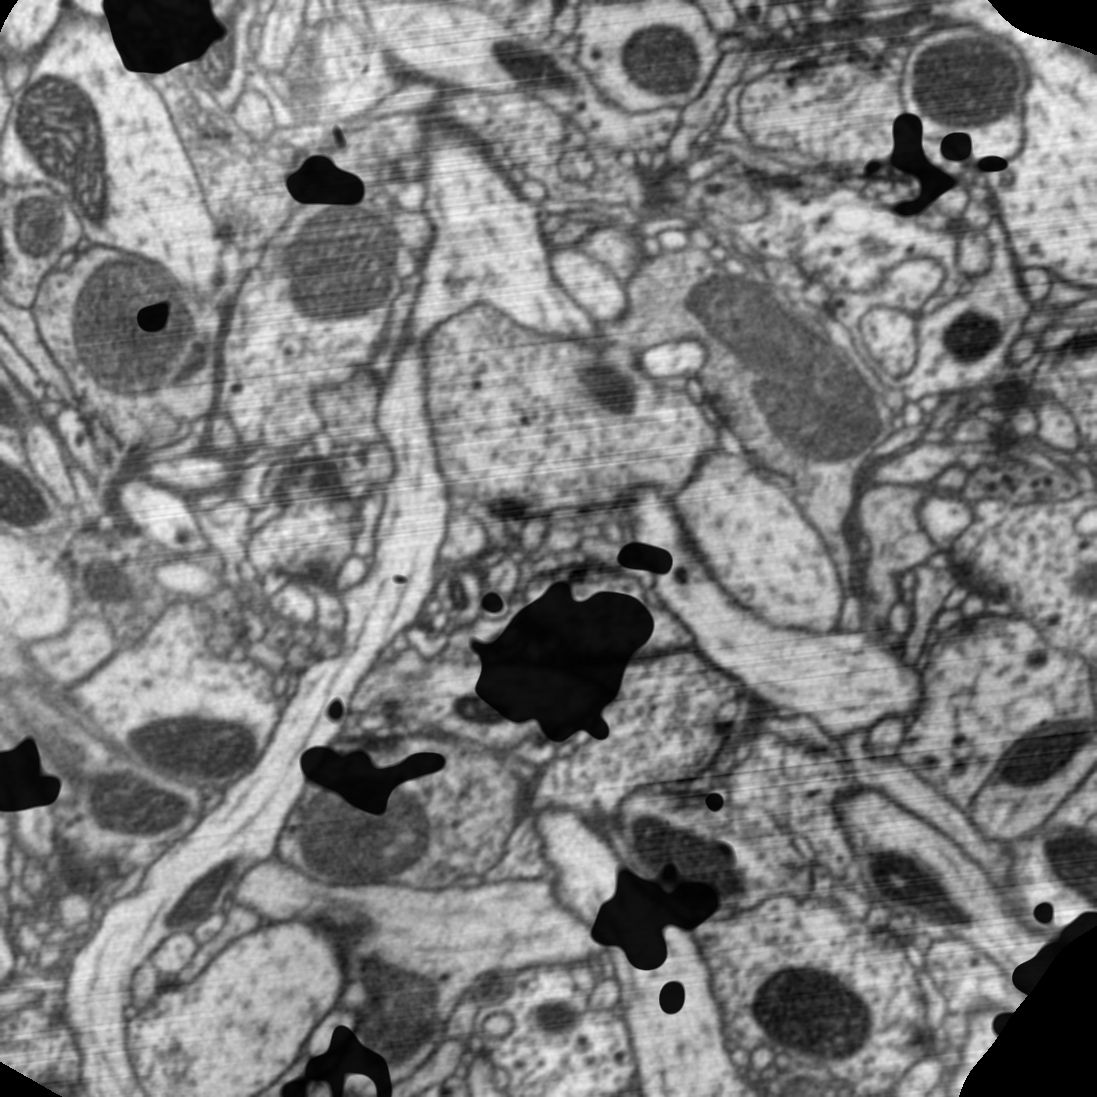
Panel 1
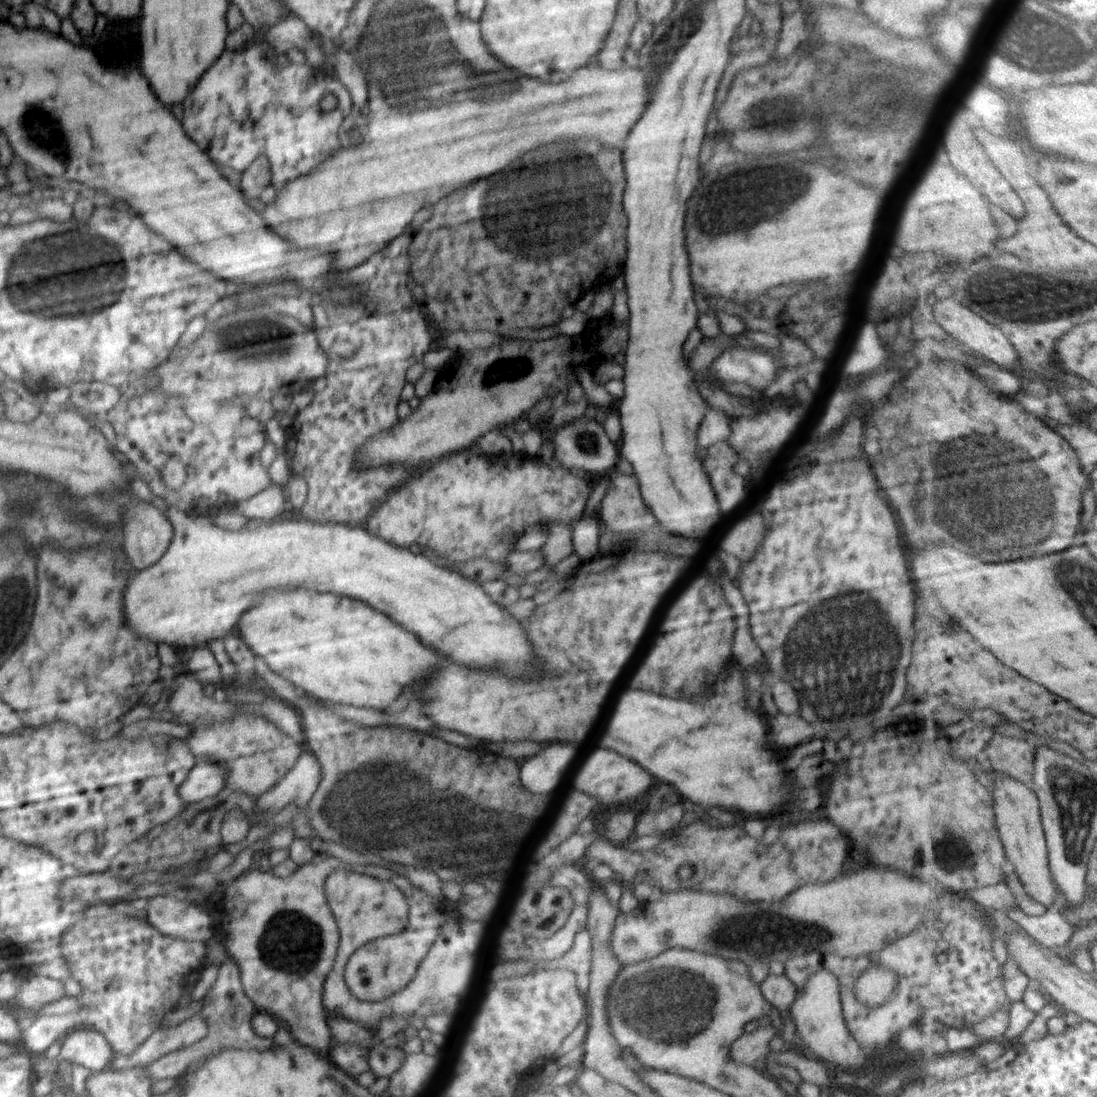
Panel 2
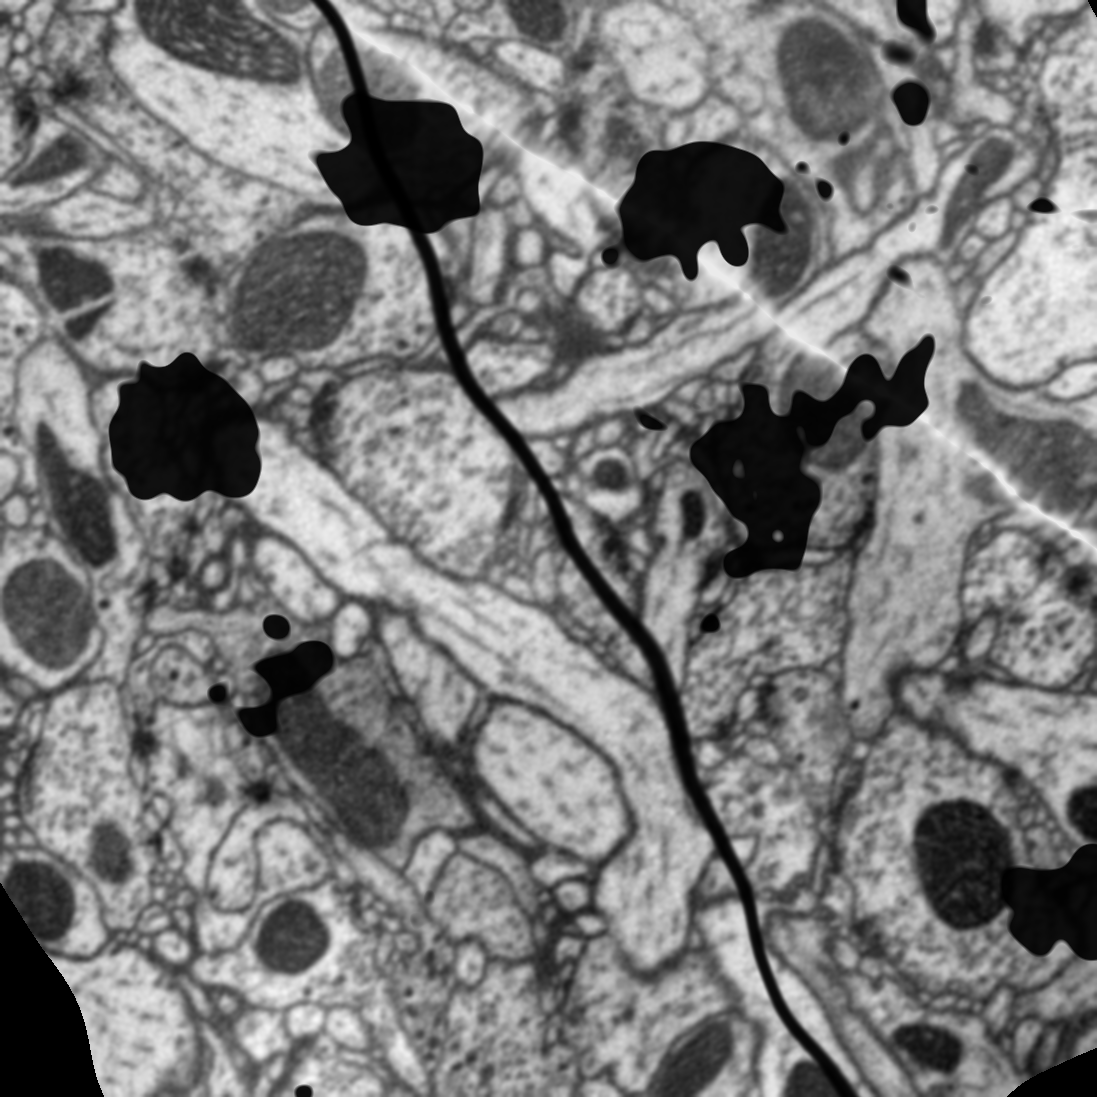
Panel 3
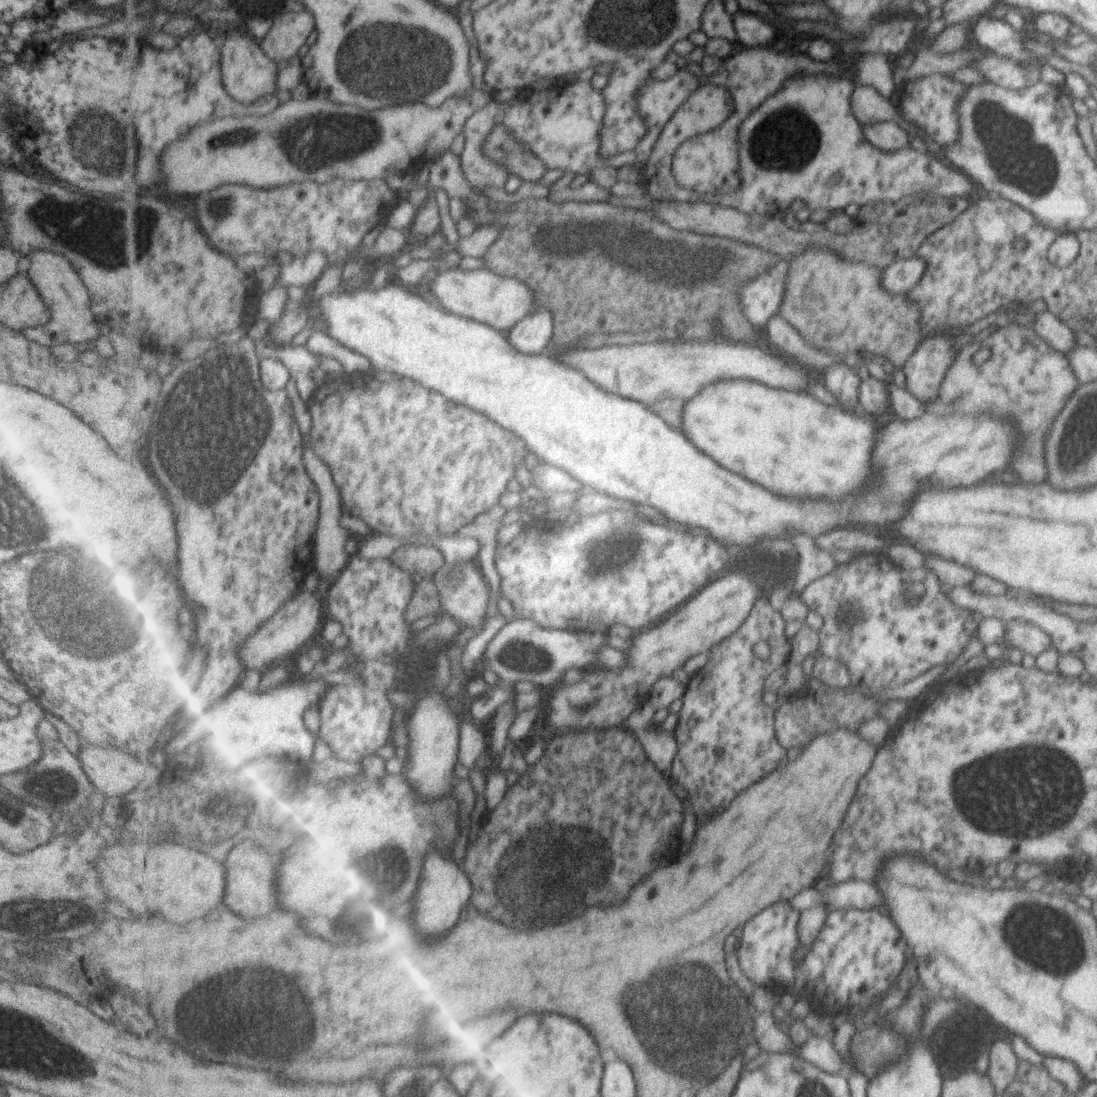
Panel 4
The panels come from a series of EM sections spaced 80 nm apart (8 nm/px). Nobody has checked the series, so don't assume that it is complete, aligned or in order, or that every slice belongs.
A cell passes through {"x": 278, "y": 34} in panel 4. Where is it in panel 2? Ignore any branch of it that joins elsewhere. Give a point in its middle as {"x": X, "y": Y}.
{"x": 750, "y": 1045}

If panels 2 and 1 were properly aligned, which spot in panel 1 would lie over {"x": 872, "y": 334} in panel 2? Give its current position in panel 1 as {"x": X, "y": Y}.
{"x": 138, "y": 518}

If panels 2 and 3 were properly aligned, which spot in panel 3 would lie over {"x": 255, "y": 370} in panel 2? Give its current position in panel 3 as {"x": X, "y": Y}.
{"x": 794, "y": 732}

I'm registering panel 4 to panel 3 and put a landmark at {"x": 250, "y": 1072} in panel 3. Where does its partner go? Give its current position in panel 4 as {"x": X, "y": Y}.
{"x": 890, "y": 42}

